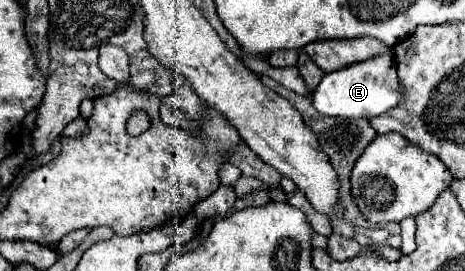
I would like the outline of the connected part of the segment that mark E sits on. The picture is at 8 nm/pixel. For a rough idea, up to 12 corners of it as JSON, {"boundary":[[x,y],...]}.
{"boundary":[[392,48],[324,74],[312,94],[326,116],[372,118],[396,108]]}

